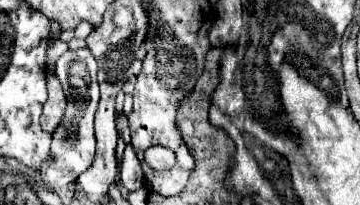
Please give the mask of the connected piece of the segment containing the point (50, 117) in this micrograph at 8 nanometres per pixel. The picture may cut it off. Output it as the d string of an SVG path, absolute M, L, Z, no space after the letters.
M55 74L47 76L47 92L49 92L49 98L43 104L41 128L45 132L53 132L57 128L59 120L63 118L63 112L65 112L65 106L67 106L67 96L63 96L63 88L61 88Z

